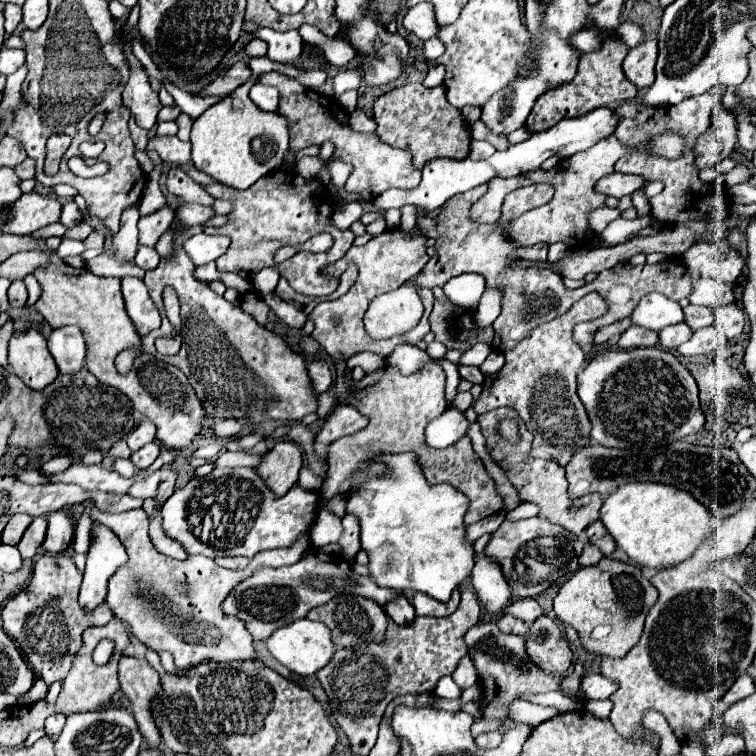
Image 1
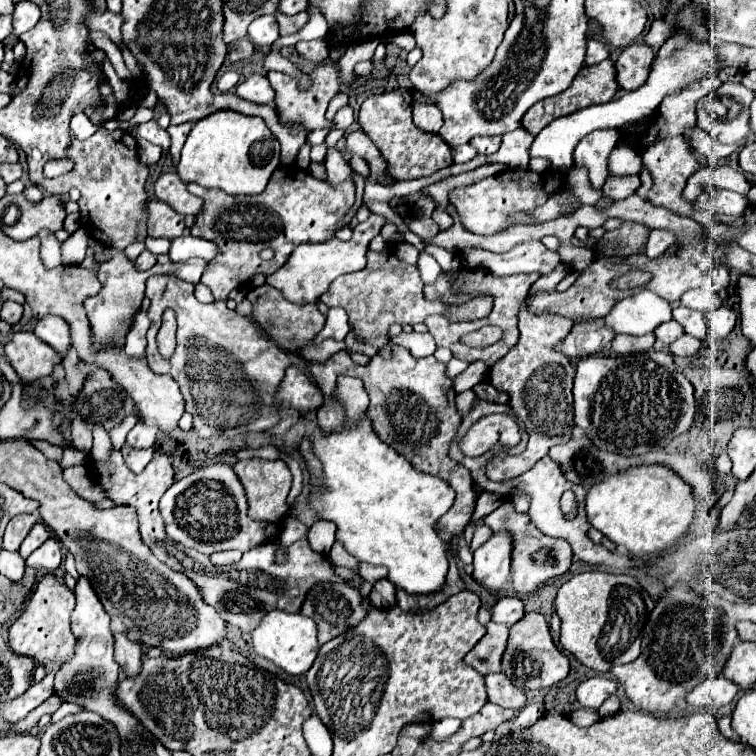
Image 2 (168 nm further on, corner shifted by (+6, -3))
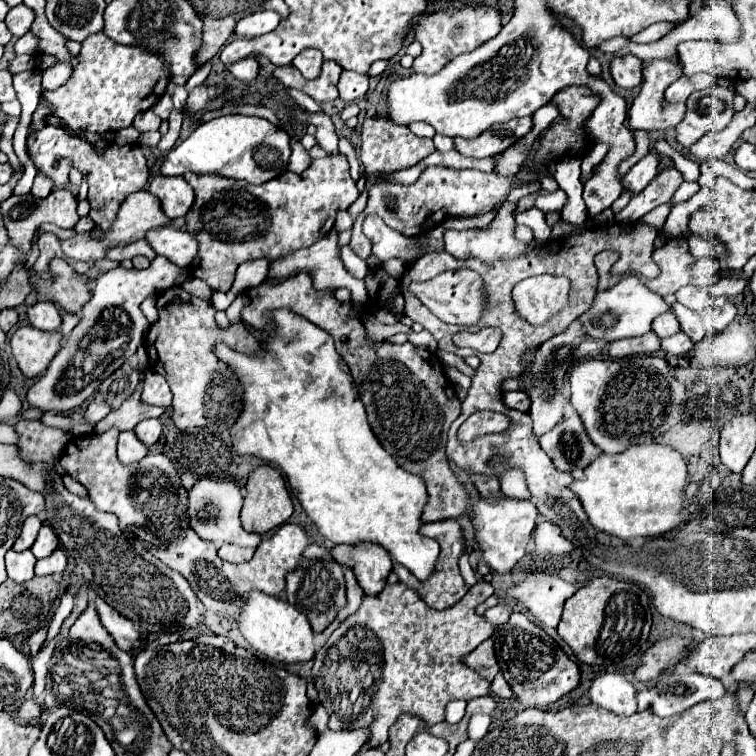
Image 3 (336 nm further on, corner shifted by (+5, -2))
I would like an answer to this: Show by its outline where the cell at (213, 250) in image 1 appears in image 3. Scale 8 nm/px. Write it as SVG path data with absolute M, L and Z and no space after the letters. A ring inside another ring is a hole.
M169 225L151 229L145 239L155 249L157 255L163 255L169 261L175 261L175 265L179 267L189 267L191 261L195 259L195 253L197 253L195 237L191 237L191 233L183 229L175 229Z

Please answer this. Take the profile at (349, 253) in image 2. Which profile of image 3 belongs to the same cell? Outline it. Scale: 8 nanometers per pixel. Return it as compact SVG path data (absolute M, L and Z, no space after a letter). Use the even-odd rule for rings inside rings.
M429 167L413 185L375 185L369 191L367 207L365 211L355 219L353 223L353 237L351 237L351 249L357 257L367 259L369 255L369 239L363 235L361 225L367 215L379 215L385 225L391 229L403 233L405 237L423 235L423 227L431 223L431 215L441 211L443 215L465 215L465 217L477 217L493 211L511 189L519 189L527 183L519 181L515 177L503 177L497 173L481 173L481 171L455 171L455 169L443 169L443 167Z

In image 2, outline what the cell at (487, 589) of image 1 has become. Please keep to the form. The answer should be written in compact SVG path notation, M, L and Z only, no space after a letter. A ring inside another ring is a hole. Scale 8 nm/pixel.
M508 530L494 532L488 542L484 542L474 552L474 578L492 590L508 590L510 576L510 560L512 560L512 534Z

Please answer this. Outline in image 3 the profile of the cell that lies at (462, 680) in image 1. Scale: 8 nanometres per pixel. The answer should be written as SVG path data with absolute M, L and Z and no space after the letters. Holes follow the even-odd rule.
M493 639L483 641L473 653L469 653L469 655L465 657L465 663L467 663L471 669L475 669L483 679L493 681L493 677L499 673Z

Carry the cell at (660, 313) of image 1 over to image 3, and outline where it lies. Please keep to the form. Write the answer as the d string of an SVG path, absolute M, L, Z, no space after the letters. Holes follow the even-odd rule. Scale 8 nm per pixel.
M625 275L615 287L597 293L593 299L593 305L579 317L583 323L583 329L593 339L605 339L605 341L617 341L625 337L641 337L651 331L651 323L655 317L667 313L671 307L663 301L661 295L647 289L635 275Z

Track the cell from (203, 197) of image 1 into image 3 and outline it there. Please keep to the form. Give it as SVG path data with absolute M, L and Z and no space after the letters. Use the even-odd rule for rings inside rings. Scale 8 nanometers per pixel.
M155 177L149 183L149 193L159 197L163 211L169 219L177 219L187 215L195 201L195 191L183 181L183 177Z

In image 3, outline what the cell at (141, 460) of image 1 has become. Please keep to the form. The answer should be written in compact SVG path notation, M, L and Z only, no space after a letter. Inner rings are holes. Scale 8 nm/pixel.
M123 431L119 435L119 461L123 465L137 465L147 453L149 449L137 439L133 431Z

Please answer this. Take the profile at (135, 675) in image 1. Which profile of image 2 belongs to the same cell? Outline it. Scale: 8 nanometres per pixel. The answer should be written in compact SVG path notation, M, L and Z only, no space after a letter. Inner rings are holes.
M116 632L114 640L116 640L114 658L120 664L122 672L126 676L138 674L138 670L142 666L142 646L140 646L140 642L130 640L128 632Z

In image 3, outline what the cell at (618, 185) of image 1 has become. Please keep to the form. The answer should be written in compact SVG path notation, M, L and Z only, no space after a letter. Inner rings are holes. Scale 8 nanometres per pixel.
M649 153L647 157L643 157L641 163L637 163L627 175L621 177L623 189L627 189L629 193L639 193L639 191L643 191L643 189L649 185L649 181L657 175L657 171L659 171L657 165L659 165L659 161L657 161L655 155Z

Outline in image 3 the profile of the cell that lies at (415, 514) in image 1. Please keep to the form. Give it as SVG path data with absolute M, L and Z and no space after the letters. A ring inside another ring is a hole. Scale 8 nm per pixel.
M287 309L273 311L271 319L275 321L275 333L265 335L265 353L247 357L225 345L215 347L217 357L233 367L245 387L243 413L231 427L235 451L239 455L255 455L263 463L279 465L285 477L289 477L289 485L297 493L303 509L329 541L345 545L375 543L387 549L391 559L407 567L419 581L427 581L437 565L439 545L419 533L423 525L421 513L427 505L427 485L423 477L399 467L373 435L355 379L335 351L331 335Z

